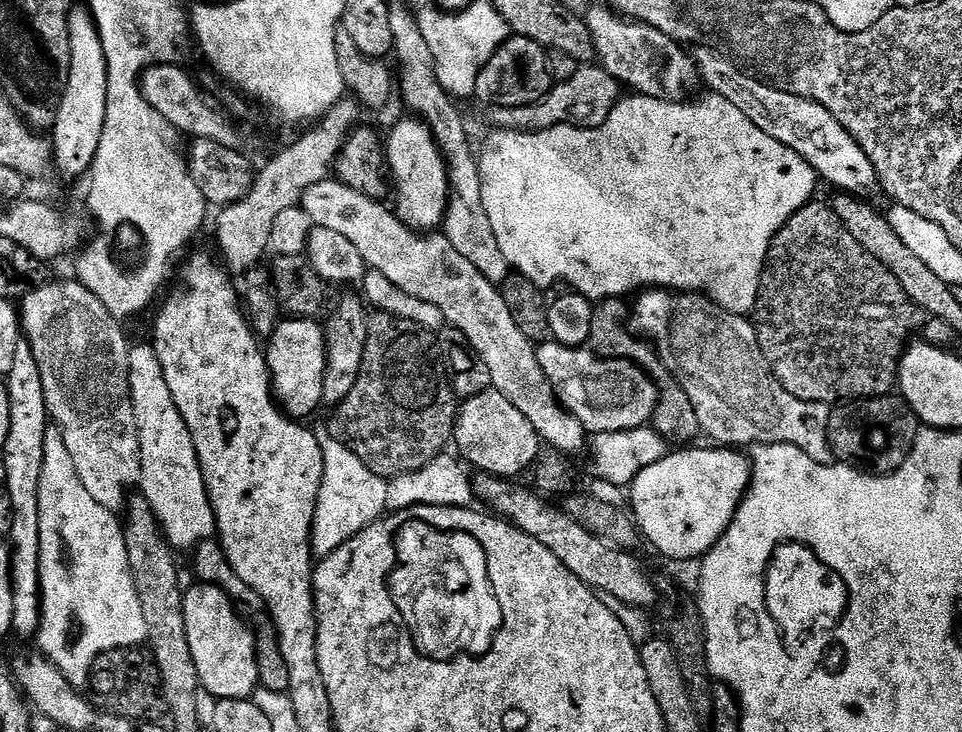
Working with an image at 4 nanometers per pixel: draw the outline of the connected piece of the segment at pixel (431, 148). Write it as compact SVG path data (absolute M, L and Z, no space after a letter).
M418 118L398 123L386 140L386 162L394 192L398 194L397 217L420 232L433 231L447 215L449 185L447 161L427 124Z

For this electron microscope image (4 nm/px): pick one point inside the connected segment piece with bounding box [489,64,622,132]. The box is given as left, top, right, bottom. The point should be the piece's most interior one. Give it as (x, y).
(586, 100)

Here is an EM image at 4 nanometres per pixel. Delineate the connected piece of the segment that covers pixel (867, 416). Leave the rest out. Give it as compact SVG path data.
M889 394L886 396L874 396L871 400L860 400L857 404L852 404L849 408L839 409L838 414L833 415L831 424L829 426L829 446L832 448L833 457L841 464L850 464L854 468L859 468L869 474L891 474L896 469L903 466L906 462L909 452L912 450L912 443L916 440L916 433L918 431L918 419L913 412L911 406L907 401L896 394Z

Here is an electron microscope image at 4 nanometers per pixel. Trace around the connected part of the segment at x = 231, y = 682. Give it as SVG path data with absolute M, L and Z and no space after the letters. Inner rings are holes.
M198 582L191 585L187 590L192 594L190 600L184 600L183 604L184 621L187 626L192 626L192 631L187 632L188 645L191 646L191 650L202 652L200 658L206 656L208 652L212 652L212 654L220 656L220 662L222 662L222 656L224 656L224 668L222 668L222 664L210 666L210 664L202 664L202 660L200 660L200 666L208 668L208 674L204 670L198 673L201 687L206 692L208 690L213 695L212 698L216 700L249 699L260 684L260 681L258 681L260 670L256 660L256 652L250 650L246 653L244 660L236 660L238 658L238 642L244 644L244 640L247 640L246 632L250 629L249 625L240 620L234 610L233 601L221 587ZM210 622L212 622L213 628L210 633L211 639L207 639L204 634L204 624L210 626ZM196 630L202 630L202 634L196 636ZM210 668L212 668L212 672L210 672Z

